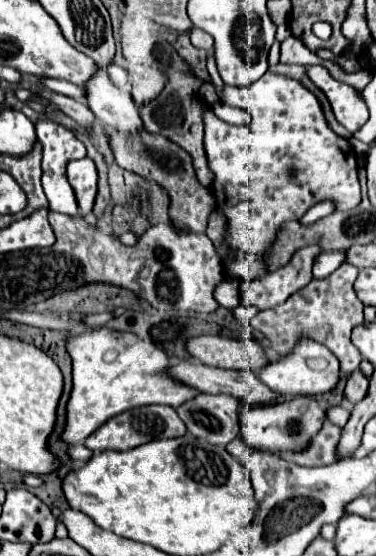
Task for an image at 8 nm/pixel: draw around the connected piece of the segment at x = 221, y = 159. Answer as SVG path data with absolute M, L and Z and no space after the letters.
M266 72L260 80L256 80L250 86L256 86L256 104L250 110L252 124L233 126L222 122L212 112L212 108L206 108L202 112L204 150L208 158L208 168L210 172L214 172L212 194L216 196L216 208L224 214L228 224L224 244L230 250L238 250L230 252L228 264L224 264L226 276L238 280L254 280L268 272L268 266L262 262L262 256L276 242L276 236L284 222L300 220L308 208L328 198L336 202L338 210L352 210L360 204L356 154L348 140L332 132L332 128L324 120L322 106L316 100L316 96L298 80L276 72Z

